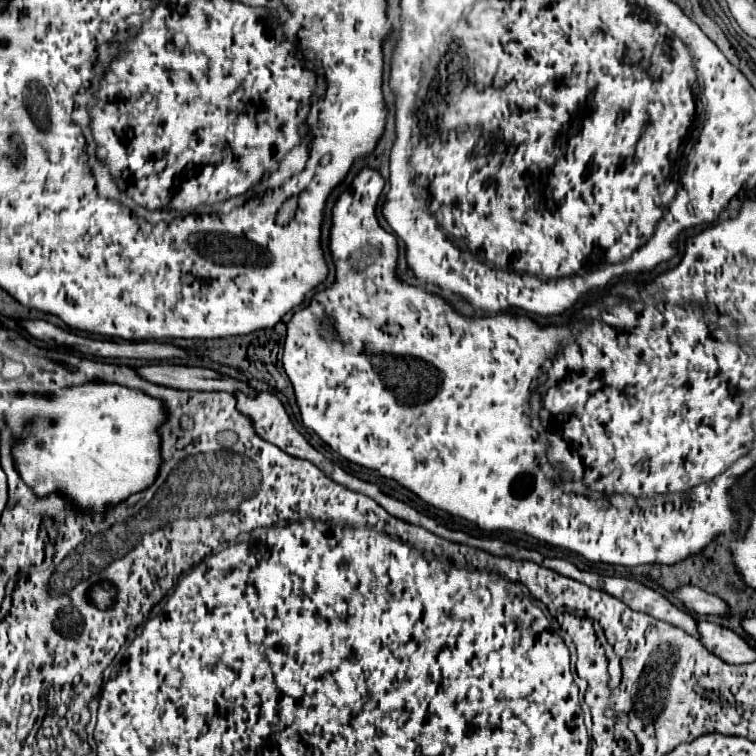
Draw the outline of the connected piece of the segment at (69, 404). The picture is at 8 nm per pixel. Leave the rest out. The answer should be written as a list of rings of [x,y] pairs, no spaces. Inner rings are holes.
[[[88,381],[60,389],[58,393],[26,393],[10,403],[4,419],[14,433],[14,467],[22,481],[26,481],[38,497],[60,493],[76,513],[88,515],[92,521],[104,521],[110,507],[148,489],[162,467],[158,429],[162,421],[166,421],[166,405],[138,389]]]

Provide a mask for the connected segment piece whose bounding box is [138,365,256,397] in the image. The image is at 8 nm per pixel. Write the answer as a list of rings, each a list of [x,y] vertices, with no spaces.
[[[150,365],[140,367],[138,373],[142,373],[146,379],[158,385],[168,385],[174,389],[192,389],[192,391],[226,391],[226,393],[238,393],[244,391],[248,397],[256,397],[256,391],[246,385],[244,381],[232,379],[228,375],[222,375],[214,369],[206,367],[186,367],[186,365]]]

